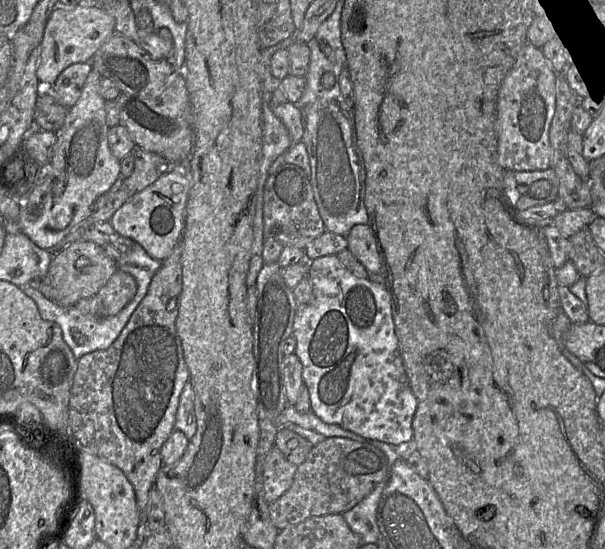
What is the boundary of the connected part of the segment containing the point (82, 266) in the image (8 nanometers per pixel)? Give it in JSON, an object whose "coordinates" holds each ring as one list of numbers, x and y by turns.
{"coordinates":[[76,241,54,254,45,279,57,293,57,304,74,306,79,300,94,296,116,272,117,262,107,257,92,241]]}

